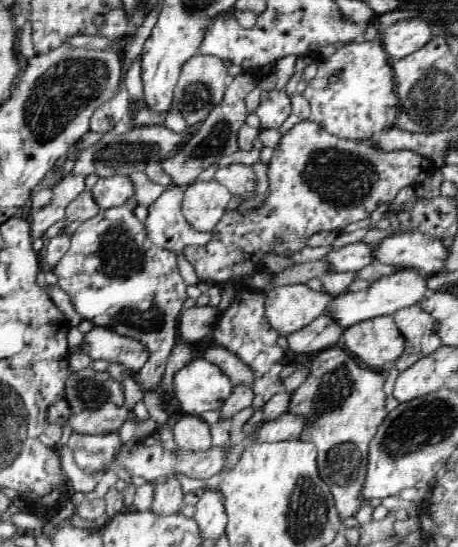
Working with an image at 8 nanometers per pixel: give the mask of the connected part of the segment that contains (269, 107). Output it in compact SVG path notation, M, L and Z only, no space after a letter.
M285 88L262 91L255 113L262 128L278 129L291 114L291 98L287 96Z

